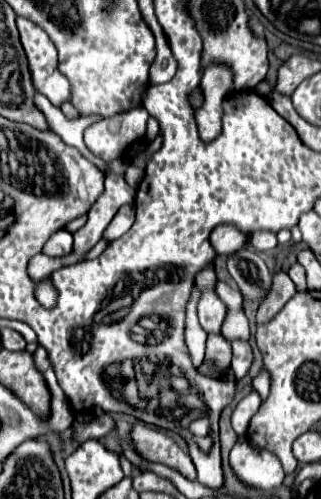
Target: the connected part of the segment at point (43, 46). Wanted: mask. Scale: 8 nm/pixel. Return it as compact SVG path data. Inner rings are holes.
M17 17L17 29L29 61L35 91L45 95L55 107L61 107L65 101L69 101L71 85L57 69L57 49L49 41L47 33L33 21Z

